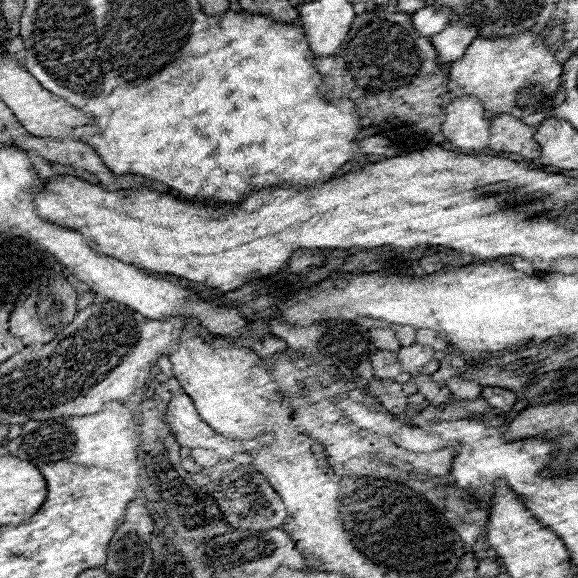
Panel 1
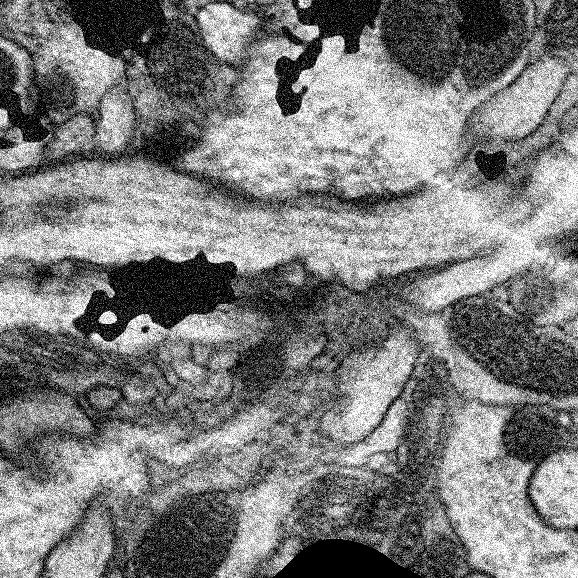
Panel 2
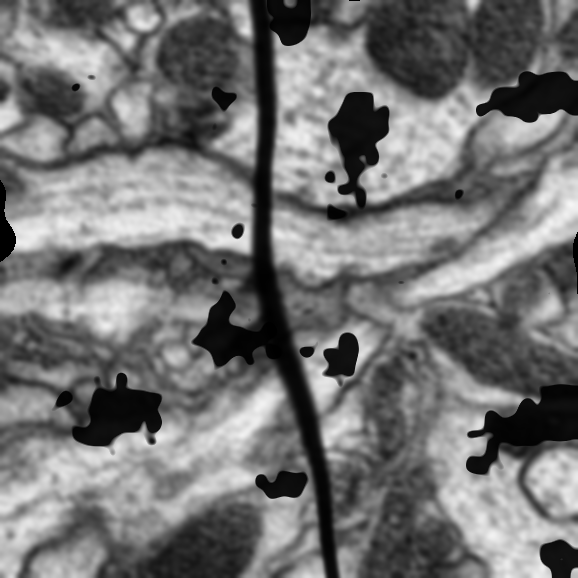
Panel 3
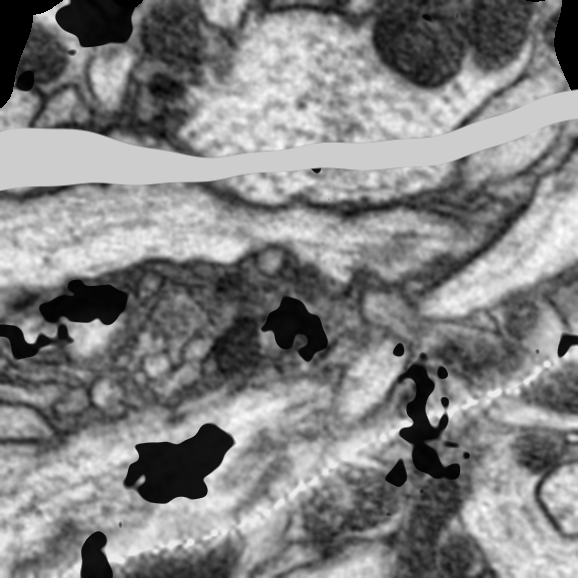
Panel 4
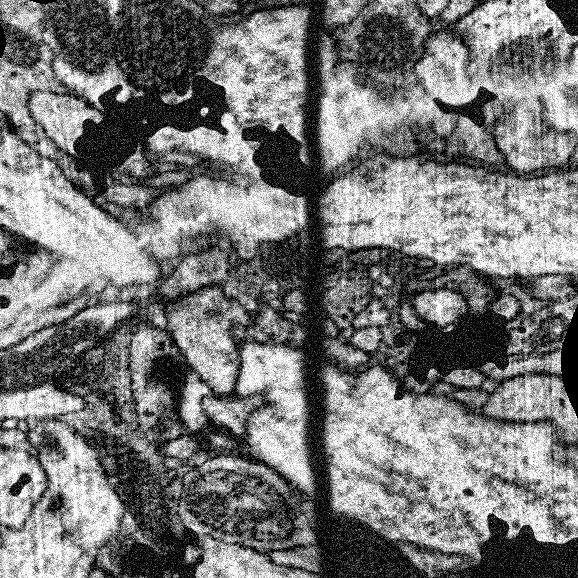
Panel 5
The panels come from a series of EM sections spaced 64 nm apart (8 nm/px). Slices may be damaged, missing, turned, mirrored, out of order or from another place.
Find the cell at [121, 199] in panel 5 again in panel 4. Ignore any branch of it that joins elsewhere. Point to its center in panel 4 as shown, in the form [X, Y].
[491, 215]

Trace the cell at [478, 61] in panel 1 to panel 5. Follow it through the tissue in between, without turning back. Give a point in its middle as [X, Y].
[516, 46]

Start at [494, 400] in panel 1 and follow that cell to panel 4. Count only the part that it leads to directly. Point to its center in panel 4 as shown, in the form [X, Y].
[77, 403]

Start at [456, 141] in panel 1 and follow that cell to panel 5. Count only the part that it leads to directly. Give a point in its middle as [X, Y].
[442, 70]

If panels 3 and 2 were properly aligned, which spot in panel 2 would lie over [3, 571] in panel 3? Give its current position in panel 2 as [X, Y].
[23, 570]

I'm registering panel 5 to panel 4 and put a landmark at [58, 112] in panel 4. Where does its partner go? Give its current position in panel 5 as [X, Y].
[477, 142]

